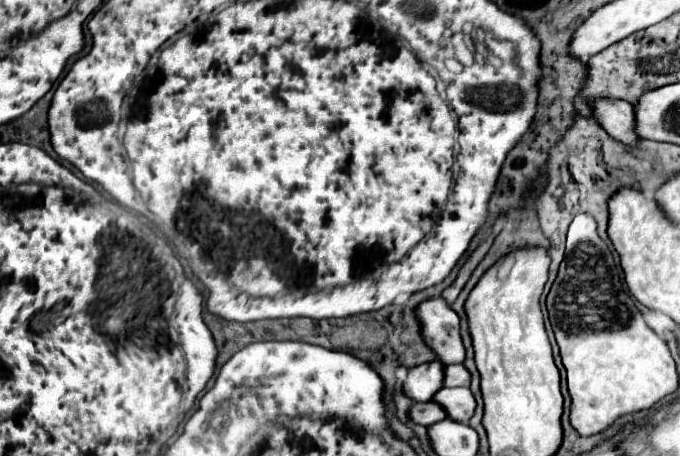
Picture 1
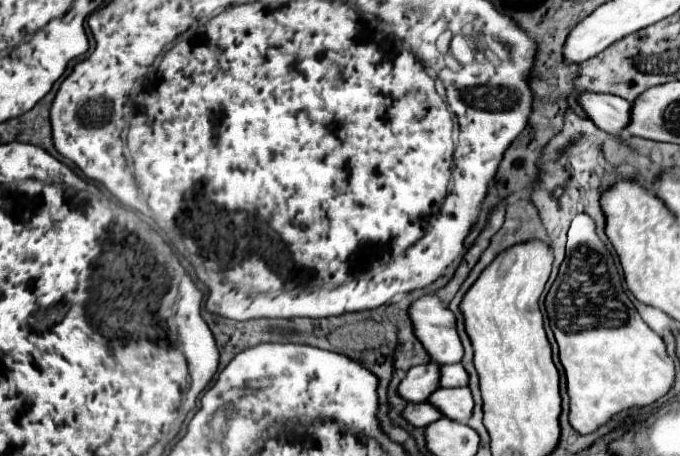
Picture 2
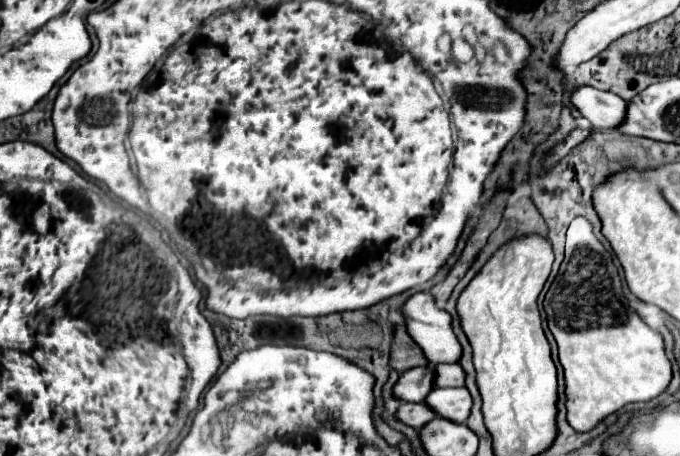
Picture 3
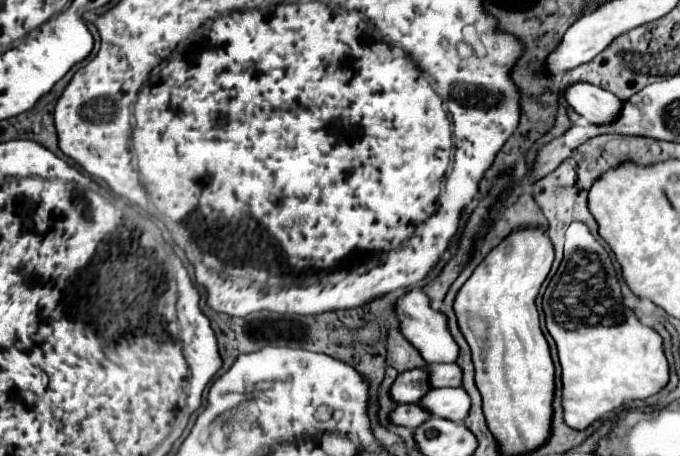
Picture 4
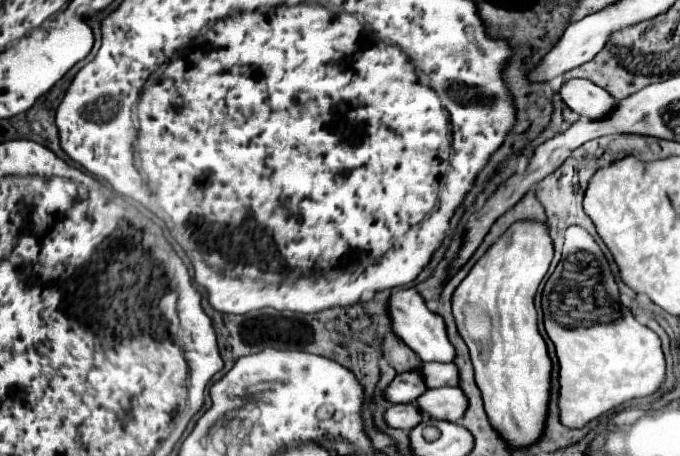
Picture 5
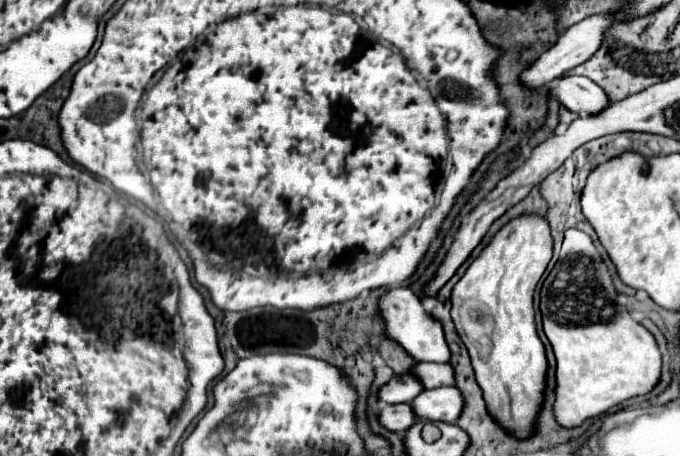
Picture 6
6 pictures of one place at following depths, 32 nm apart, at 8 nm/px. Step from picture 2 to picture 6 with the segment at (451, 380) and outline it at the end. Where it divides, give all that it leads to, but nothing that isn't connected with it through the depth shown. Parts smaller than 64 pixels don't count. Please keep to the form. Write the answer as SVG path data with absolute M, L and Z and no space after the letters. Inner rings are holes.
M416 364L410 370L424 388L438 388L438 386L454 386L454 372L452 364Z

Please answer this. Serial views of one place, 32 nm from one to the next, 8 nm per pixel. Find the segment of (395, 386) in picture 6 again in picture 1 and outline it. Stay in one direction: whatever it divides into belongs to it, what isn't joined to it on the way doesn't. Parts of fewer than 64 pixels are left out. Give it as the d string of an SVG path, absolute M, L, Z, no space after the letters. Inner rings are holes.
M434 360L408 370L404 392L414 402L428 402L442 388L442 382L444 382L444 364L440 360Z

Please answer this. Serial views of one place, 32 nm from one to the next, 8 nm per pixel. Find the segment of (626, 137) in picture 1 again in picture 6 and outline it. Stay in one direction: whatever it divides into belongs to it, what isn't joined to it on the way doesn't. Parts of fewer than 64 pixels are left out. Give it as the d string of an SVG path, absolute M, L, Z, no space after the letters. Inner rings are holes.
M580 76L564 78L556 88L552 88L550 94L556 96L568 110L584 112L588 116L594 116L594 112L600 112L600 108L608 108L610 104L606 92L600 86Z

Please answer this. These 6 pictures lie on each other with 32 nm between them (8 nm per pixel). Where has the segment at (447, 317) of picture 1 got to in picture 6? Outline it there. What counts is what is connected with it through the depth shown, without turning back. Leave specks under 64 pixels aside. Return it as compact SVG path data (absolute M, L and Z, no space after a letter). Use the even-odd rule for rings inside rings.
M396 288L390 290L382 300L380 300L380 308L382 308L382 318L386 320L386 334L396 340L406 352L410 352L410 356L416 362L450 362L450 348L448 342L444 340L444 330L442 324L432 318L432 314L426 312L420 296L414 294L414 290L410 288Z

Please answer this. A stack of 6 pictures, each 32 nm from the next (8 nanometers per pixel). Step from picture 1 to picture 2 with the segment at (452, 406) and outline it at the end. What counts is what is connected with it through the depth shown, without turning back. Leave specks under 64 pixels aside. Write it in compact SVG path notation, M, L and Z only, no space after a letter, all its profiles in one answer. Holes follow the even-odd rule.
M438 388L428 398L428 402L432 402L436 408L440 408L440 412L446 418L456 420L460 424L466 424L470 420L472 408L474 408L470 388Z

